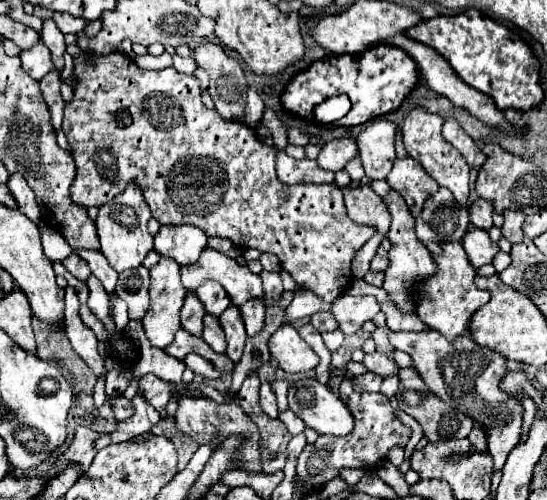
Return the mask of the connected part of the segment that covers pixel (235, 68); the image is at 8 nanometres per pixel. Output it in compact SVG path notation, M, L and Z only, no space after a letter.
M216 43L198 45L192 51L192 57L196 65L210 75L208 93L216 105L216 111L228 121L244 121L244 95L248 83L240 63Z

